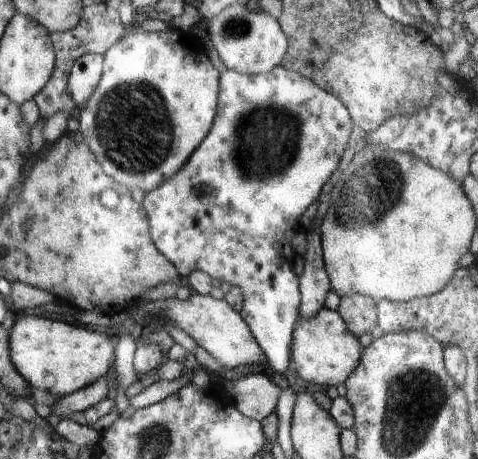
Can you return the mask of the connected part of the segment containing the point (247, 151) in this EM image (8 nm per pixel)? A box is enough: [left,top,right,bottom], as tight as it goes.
[143,66,352,374]

